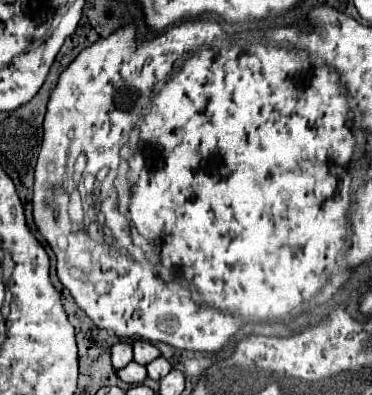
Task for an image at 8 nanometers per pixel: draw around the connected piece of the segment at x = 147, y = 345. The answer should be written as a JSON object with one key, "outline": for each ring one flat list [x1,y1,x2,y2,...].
{"outline":[[139,340,139,342,135,342,133,344,133,352,135,352,135,362,137,364,143,364,143,366,147,366,149,362,153,362,155,358,159,358,161,356,161,352,151,344,151,342,145,342,145,340]]}

